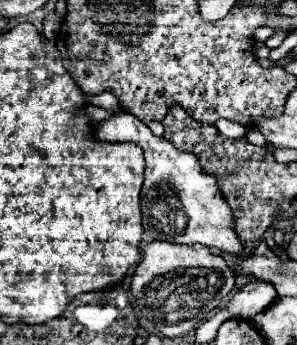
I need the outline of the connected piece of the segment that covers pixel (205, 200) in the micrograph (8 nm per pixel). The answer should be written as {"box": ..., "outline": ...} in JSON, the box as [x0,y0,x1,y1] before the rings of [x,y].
{"box":[95,112,243,256],"outline":[[[127,112],[113,114],[113,118],[109,118],[105,122],[99,122],[95,126],[95,136],[99,140],[107,140],[107,142],[133,142],[133,144],[139,144],[145,150],[145,182],[143,182],[141,212],[143,212],[143,228],[145,228],[147,238],[173,242],[173,244],[195,244],[197,242],[197,244],[217,248],[221,252],[227,252],[227,254],[233,254],[233,256],[243,254],[243,242],[235,234],[233,210],[229,208],[229,204],[221,196],[221,188],[219,188],[217,180],[213,180],[213,176],[209,176],[201,168],[199,160],[193,154],[175,148],[163,136],[155,136],[141,120],[137,120],[133,114],[127,114]]]}

